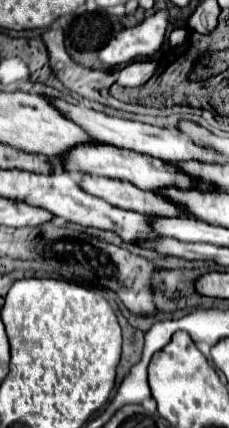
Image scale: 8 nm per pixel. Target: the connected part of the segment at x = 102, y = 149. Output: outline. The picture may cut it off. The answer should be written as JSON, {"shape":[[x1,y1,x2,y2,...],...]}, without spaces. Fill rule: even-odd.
{"shape":[[78,143,72,149,68,149,66,153,60,155,62,157,62,165,66,165,66,171,78,171,78,173,88,173,88,175,104,175,104,177,114,177,114,179,122,179,122,181,130,181,140,189,146,191,154,191,162,185,178,185,180,189,190,189,190,187,198,187,200,181,194,181,182,173,178,173,172,165,154,159,154,157,144,157,142,153,134,153,128,149,118,149,106,143]]}

